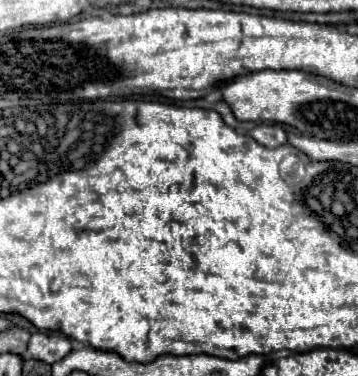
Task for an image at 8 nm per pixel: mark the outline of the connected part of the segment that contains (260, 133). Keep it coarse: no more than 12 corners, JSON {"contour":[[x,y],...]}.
{"contour":[[257,125],[249,135],[265,147],[287,143],[279,125]]}

